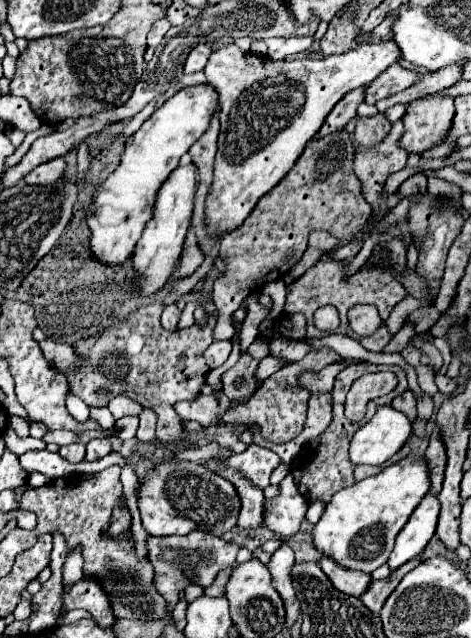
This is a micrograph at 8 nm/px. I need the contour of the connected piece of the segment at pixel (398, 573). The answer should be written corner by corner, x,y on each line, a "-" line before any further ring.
412,558
408,564
402,564
400,568
392,570
392,574
388,578
384,578
384,580
372,580
370,586
360,594
360,600
364,602
364,606
368,610
372,610
374,614
378,614
380,608
382,608
382,604
384,604
384,600
400,584
400,580
404,578
404,574
410,572
412,568
416,568
418,564
420,564
420,560
418,558

